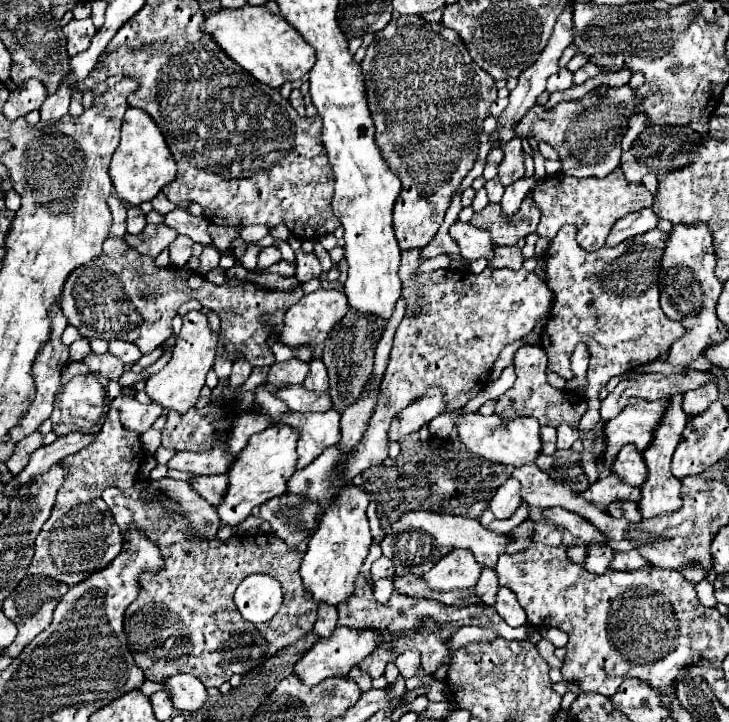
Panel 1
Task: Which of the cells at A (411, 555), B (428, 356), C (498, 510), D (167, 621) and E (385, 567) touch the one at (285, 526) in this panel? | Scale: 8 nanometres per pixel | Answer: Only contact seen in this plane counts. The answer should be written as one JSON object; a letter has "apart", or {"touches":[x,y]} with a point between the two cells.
{"A":"apart","B":{"touches":[305,498]},"C":"apart","D":{"touches":[285,540]},"E":"apart"}

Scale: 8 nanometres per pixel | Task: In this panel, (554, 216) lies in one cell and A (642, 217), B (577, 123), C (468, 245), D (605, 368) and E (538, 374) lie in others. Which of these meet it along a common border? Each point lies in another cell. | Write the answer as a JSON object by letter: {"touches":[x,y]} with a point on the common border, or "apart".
{"A":{"touches":[623,218]},"B":{"touches":[592,176]},"C":"apart","D":{"touches":[576,238]},"E":"apart"}

